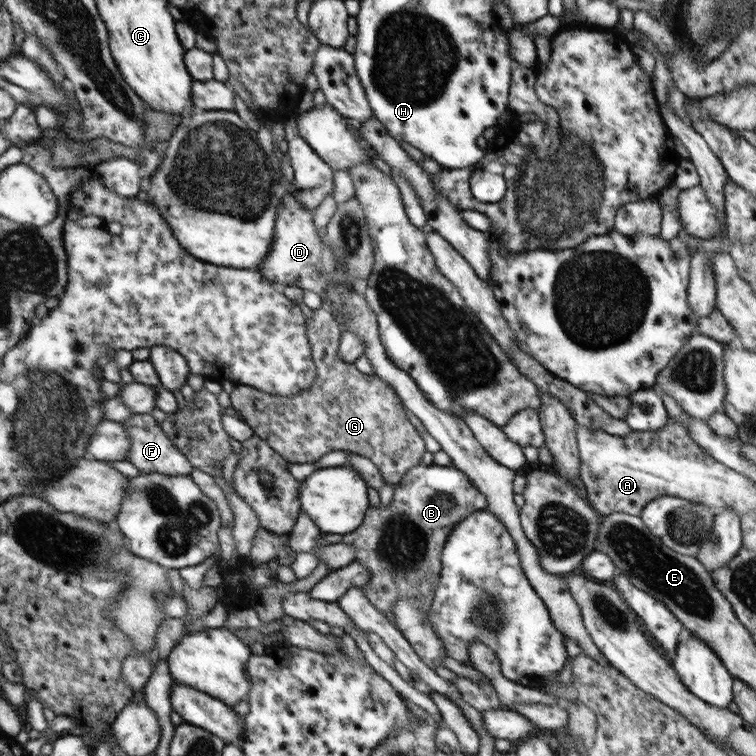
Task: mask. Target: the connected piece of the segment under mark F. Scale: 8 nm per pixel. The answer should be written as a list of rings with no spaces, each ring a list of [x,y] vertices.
[[[151,413],[135,414],[121,421],[129,438],[130,450],[127,460],[132,462],[141,473],[161,472],[168,476],[191,475],[194,465],[182,454],[182,451],[174,446],[172,440],[166,436],[159,422],[152,417]]]

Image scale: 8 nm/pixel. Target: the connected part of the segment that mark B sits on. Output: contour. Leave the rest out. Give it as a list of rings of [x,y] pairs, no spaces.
[[[433,463],[412,467],[395,485],[393,493],[393,501],[387,507],[382,504],[377,507],[370,506],[365,512],[362,524],[355,532],[343,535],[341,543],[348,544],[355,552],[353,562],[359,562],[368,569],[371,579],[368,585],[362,587],[370,604],[398,629],[395,614],[391,611],[395,602],[401,596],[413,596],[417,600],[417,606],[421,606],[428,613],[441,573],[439,556],[445,541],[456,524],[469,514],[485,509],[486,499],[461,470],[454,466],[440,466]]]

